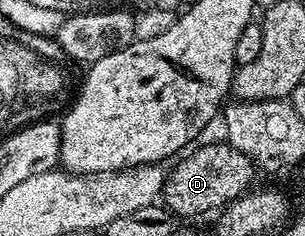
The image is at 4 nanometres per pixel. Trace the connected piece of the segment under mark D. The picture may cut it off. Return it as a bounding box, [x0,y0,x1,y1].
[162,140,258,219]

